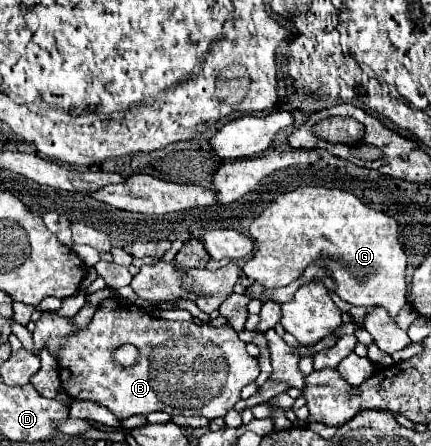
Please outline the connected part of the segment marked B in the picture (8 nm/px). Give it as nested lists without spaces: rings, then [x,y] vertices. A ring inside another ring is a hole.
[[[116,297],[106,299],[98,305],[92,321],[84,329],[74,329],[66,317],[58,317],[54,313],[42,313],[36,321],[34,329],[34,355],[40,353],[42,347],[48,347],[52,355],[56,353],[60,363],[60,379],[64,391],[74,399],[88,399],[108,407],[118,419],[126,419],[132,415],[148,415],[150,411],[166,411],[168,415],[200,415],[206,419],[224,417],[228,409],[240,399],[240,391],[244,385],[252,383],[258,373],[258,359],[248,355],[246,343],[240,341],[238,333],[230,325],[212,327],[184,321],[166,321],[158,317],[150,317],[134,303]],[[122,343],[132,343],[140,349],[140,357],[136,365],[122,369],[118,367],[110,351]]]

